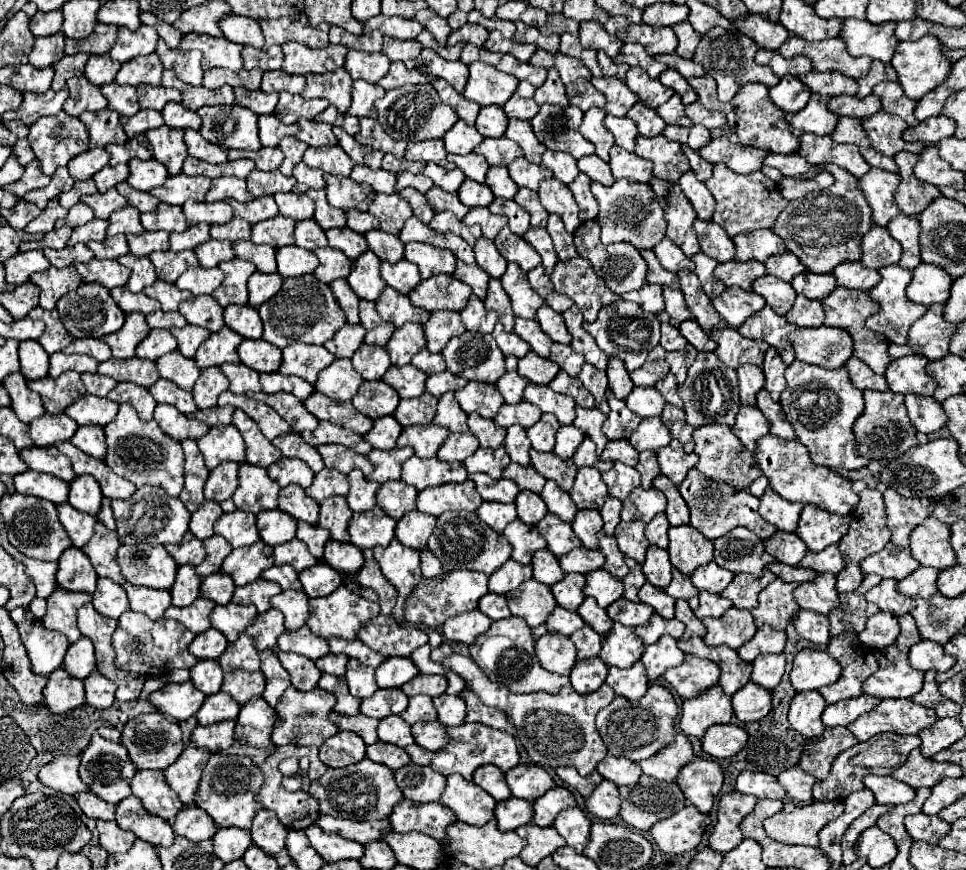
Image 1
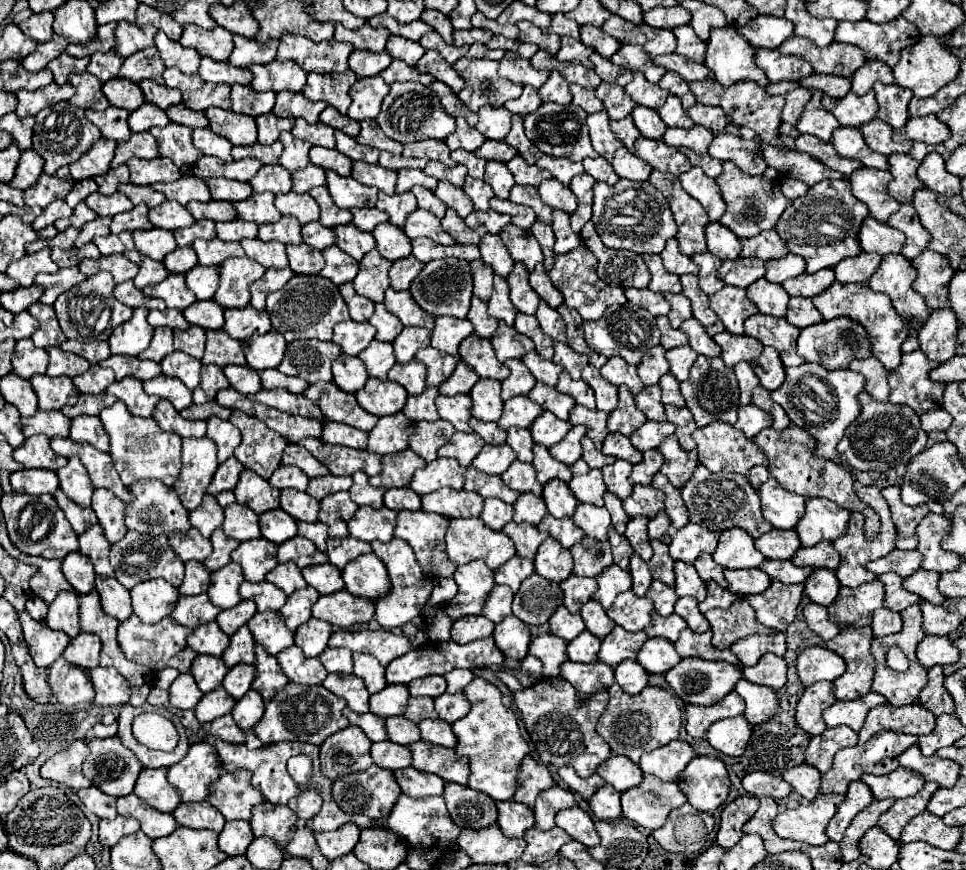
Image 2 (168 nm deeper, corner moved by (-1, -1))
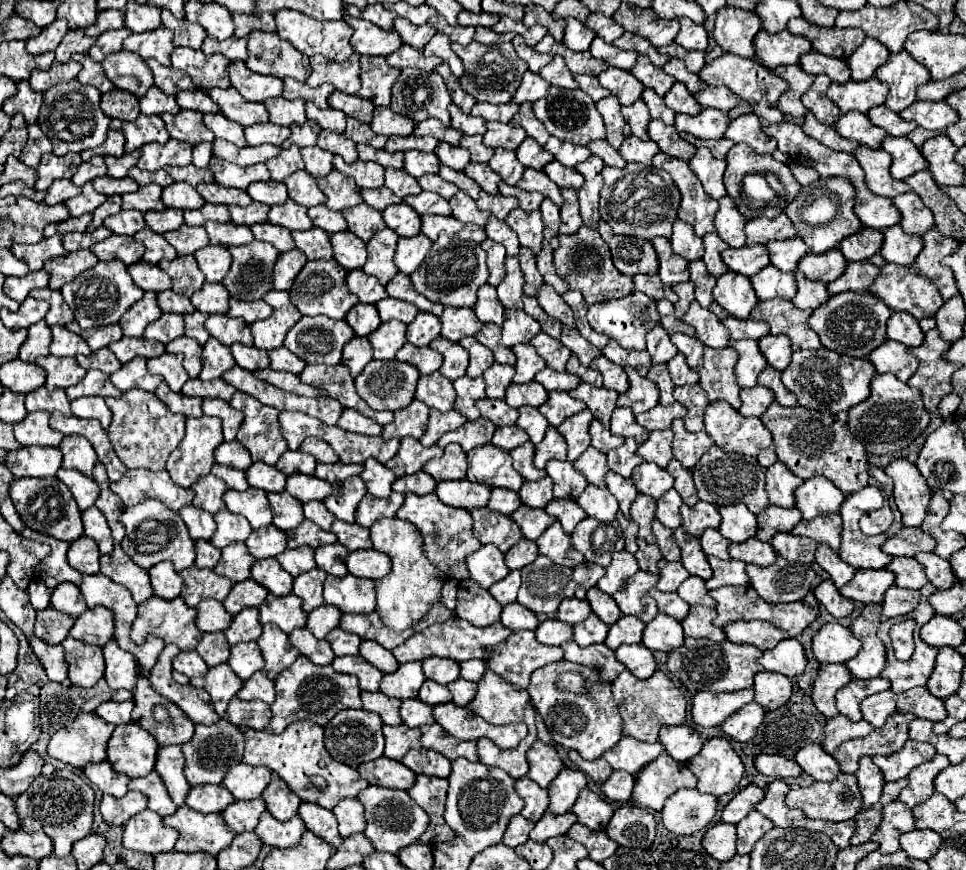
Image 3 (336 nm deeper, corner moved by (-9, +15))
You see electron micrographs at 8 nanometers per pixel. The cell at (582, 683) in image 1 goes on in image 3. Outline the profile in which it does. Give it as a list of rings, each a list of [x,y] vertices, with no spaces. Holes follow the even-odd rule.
[[[569,640],[561,648],[565,652],[565,660],[577,662],[587,668],[597,668],[601,682],[613,682],[619,676],[619,672],[625,670],[625,666],[617,660],[615,652],[611,648],[607,648],[605,644],[593,644],[593,646],[581,648],[573,640]]]

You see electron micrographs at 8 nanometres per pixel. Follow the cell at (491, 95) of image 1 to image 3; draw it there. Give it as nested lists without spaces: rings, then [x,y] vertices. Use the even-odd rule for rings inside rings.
[[[453,42],[451,48],[463,60],[463,66],[465,66],[465,74],[459,78],[463,90],[469,92],[479,102],[491,102],[491,104],[509,102],[513,98],[515,90],[519,88],[523,74],[527,72],[527,64],[517,58],[511,42],[497,44],[497,46],[485,46],[479,42],[471,42],[469,46],[461,46],[461,44]],[[485,54],[491,54],[491,56],[485,56]]]

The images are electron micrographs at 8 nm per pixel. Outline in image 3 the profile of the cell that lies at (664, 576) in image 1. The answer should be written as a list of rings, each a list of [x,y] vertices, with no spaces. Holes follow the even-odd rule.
[[[653,520],[653,532],[657,536],[657,546],[659,546],[663,558],[669,562],[677,562],[679,560],[679,546],[675,542],[673,530],[665,528],[659,520]]]

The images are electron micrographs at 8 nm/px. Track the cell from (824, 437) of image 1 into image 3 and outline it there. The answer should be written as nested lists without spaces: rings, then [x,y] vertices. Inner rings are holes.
[[[827,348],[819,350],[797,350],[793,352],[793,362],[783,370],[783,384],[789,388],[801,406],[819,410],[819,412],[829,412],[837,416],[839,412],[847,412],[851,406],[863,402],[869,398],[869,382],[873,378],[873,364],[863,358],[849,358],[849,356],[839,356],[835,352],[829,352]],[[841,366],[851,366],[853,376],[843,378],[839,374]]]

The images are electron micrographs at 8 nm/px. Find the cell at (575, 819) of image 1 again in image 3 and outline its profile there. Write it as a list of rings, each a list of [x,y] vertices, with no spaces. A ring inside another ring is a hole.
[[[585,788],[579,794],[577,802],[571,808],[571,812],[577,816],[577,820],[591,830],[605,830],[607,822],[611,820],[613,810],[615,808],[609,802],[605,802],[603,798],[593,794],[589,788]]]

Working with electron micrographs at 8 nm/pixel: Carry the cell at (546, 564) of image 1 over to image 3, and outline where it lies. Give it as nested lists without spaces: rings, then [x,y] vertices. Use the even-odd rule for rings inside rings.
[[[555,522],[553,526],[549,526],[549,528],[537,538],[537,546],[539,546],[539,554],[545,554],[545,556],[551,558],[555,564],[575,568],[577,564],[585,562],[585,558],[581,556],[581,552],[577,552],[577,550],[571,546],[571,536],[563,532],[563,528],[561,528],[559,522]]]

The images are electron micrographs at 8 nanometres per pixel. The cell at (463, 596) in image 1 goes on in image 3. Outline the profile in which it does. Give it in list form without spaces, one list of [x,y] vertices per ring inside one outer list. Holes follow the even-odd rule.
[[[493,544],[481,546],[479,550],[471,552],[467,556],[467,568],[469,568],[471,580],[475,580],[485,590],[509,574],[503,554]]]

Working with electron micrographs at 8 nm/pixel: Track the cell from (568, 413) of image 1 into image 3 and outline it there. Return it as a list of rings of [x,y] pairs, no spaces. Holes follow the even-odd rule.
[[[551,368],[541,370],[535,376],[535,380],[539,384],[543,384],[545,390],[549,390],[549,392],[553,392],[553,390],[565,390],[565,392],[569,392],[569,390],[577,388],[577,384],[581,382],[579,376],[573,376],[573,374],[567,374],[567,372],[557,372],[557,370],[551,370]]]

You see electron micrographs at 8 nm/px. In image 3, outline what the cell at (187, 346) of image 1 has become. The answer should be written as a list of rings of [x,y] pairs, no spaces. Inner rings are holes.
[[[191,312],[191,314],[185,314],[185,336],[189,338],[195,338],[201,346],[211,338],[211,334],[205,330],[205,320],[209,318],[209,314],[205,312]]]

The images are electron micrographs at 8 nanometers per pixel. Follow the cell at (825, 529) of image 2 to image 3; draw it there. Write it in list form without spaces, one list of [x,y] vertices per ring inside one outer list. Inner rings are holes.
[[[815,476],[811,480],[805,480],[795,490],[797,508],[803,512],[805,520],[813,520],[819,514],[835,514],[841,510],[841,504],[845,502],[845,494],[823,476]]]

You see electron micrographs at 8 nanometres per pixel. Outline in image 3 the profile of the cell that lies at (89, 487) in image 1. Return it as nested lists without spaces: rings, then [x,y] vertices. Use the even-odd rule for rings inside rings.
[[[65,436],[65,440],[59,444],[59,450],[63,452],[63,468],[77,470],[85,474],[87,478],[93,478],[93,468],[97,464],[97,456],[93,446],[83,436]]]

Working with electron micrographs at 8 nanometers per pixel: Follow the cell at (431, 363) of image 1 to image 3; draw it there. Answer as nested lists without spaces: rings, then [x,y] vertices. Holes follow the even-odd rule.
[[[437,336],[435,340],[431,340],[429,346],[443,354],[443,366],[441,366],[439,372],[445,378],[449,378],[453,382],[453,380],[465,376],[465,370],[467,370],[467,352],[457,342],[451,342],[451,340],[443,338],[443,336]]]

